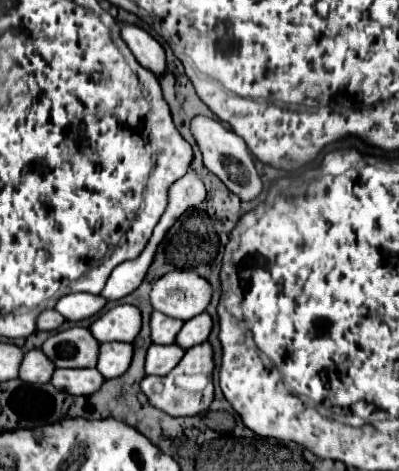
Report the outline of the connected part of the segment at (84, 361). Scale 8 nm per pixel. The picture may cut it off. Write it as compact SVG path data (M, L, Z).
M84 327L58 331L42 343L42 353L56 367L94 367L98 359L98 341Z

